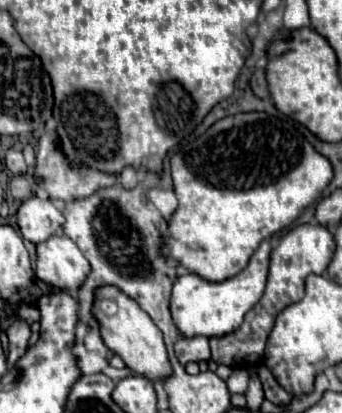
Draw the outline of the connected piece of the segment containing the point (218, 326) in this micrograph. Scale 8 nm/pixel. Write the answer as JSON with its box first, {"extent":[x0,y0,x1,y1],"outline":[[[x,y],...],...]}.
{"extent":[171,241,271,337],"outline":[[[263,241],[255,255],[249,259],[249,265],[237,273],[231,279],[211,283],[197,273],[187,273],[181,275],[171,293],[171,315],[173,321],[183,337],[195,337],[195,335],[205,335],[205,337],[221,337],[225,333],[235,331],[243,315],[261,299],[267,283],[267,273],[269,273],[269,253],[271,253],[271,243]]]}

